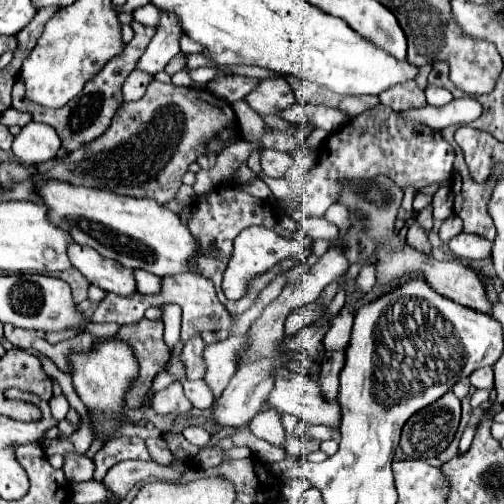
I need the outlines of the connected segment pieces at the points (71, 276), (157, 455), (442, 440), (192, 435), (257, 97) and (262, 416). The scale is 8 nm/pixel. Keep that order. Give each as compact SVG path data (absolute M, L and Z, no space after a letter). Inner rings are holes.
M77 269L65 271L65 277L63 277L63 279L71 285L71 289L73 289L73 301L75 301L76 305L87 299L87 287L89 287L89 281L87 281Z
M149 437L149 439L145 441L145 445L147 445L153 461L157 461L159 465L169 465L169 463L171 463L173 453L169 451L167 443L163 441L163 437Z
M447 391L441 399L431 403L431 407L425 407L419 411L419 415L413 415L407 421L407 427L403 427L399 447L409 459L429 459L445 451L445 447L451 443L461 419L461 401L455 397L453 391Z
M191 425L191 427L185 427L185 429L183 429L183 437L185 437L189 443L197 445L197 447L205 447L205 445L209 443L209 437L211 437L211 435L209 435L203 427Z
M283 77L261 79L259 87L251 91L245 101L263 117L263 115L279 115L295 105L295 93L291 85Z
M275 409L259 411L255 419L249 423L249 431L259 439L269 441L271 445L277 445L277 447L285 445L285 429L281 423L281 413Z

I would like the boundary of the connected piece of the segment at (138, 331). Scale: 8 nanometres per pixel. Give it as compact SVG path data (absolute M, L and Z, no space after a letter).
M141 319L135 325L123 325L119 329L119 337L127 341L135 357L141 363L141 373L135 379L135 387L131 387L131 395L127 395L129 407L139 407L145 399L145 393L151 389L153 377L167 365L171 353L163 343L163 321Z

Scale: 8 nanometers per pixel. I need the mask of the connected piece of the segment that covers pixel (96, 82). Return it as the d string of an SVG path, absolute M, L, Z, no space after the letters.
M131 23L131 27L135 29L133 41L123 47L123 53L115 55L109 63L105 63L105 67L99 73L95 73L95 77L91 77L85 83L83 91L75 99L71 99L65 107L61 107L61 109L45 109L45 107L37 105L37 103L31 103L25 97L25 87L23 87L21 79L17 79L17 83L13 85L13 103L11 103L11 107L15 107L17 111L27 111L33 117L33 121L51 125L57 131L57 135L61 137L63 147L69 153L79 149L79 147L83 147L83 145L87 145L87 143L91 143L91 141L95 141L97 137L101 137L107 131L107 127L111 123L111 117L115 115L117 107L123 103L123 99L121 99L121 85L127 79L127 75L135 69L135 63L137 63L139 55L143 55L145 47L149 45L151 37L155 35L153 29L143 27L139 23Z

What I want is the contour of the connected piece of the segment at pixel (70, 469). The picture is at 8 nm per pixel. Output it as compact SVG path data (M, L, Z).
M67 453L63 457L65 457L63 473L65 473L69 483L81 483L81 481L93 479L95 463L87 455L83 455L83 453Z

